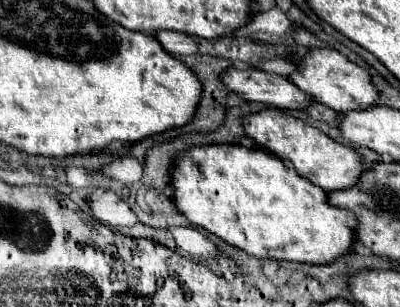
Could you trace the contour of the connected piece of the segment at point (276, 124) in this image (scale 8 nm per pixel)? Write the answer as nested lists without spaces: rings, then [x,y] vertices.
[[[263,109],[259,113],[245,117],[245,133],[251,139],[255,139],[269,153],[273,153],[281,159],[289,159],[301,177],[313,181],[315,185],[319,185],[327,191],[355,187],[359,177],[367,169],[363,165],[361,155],[355,149],[351,149],[343,143],[337,143],[335,139],[325,135],[321,129],[317,129],[293,115],[287,115],[279,109]]]

